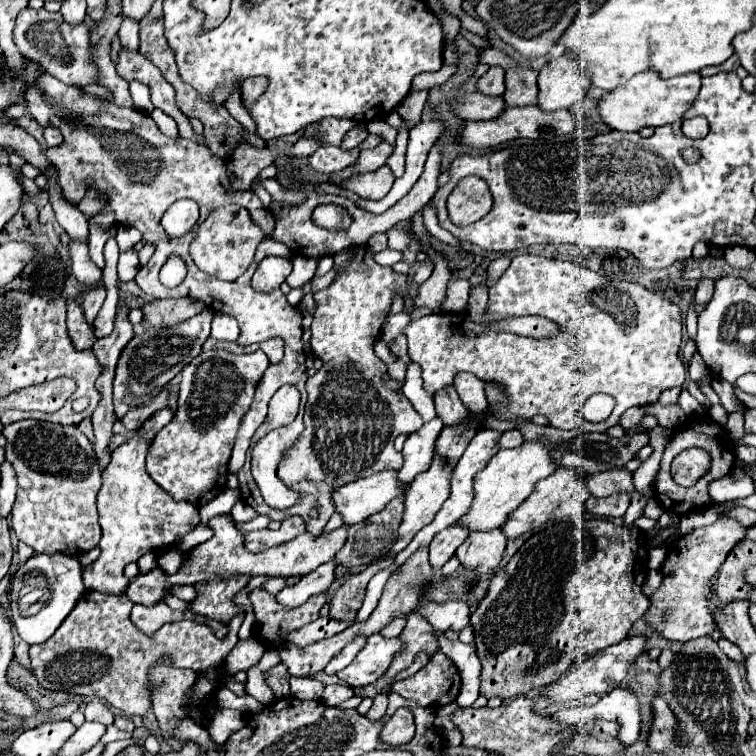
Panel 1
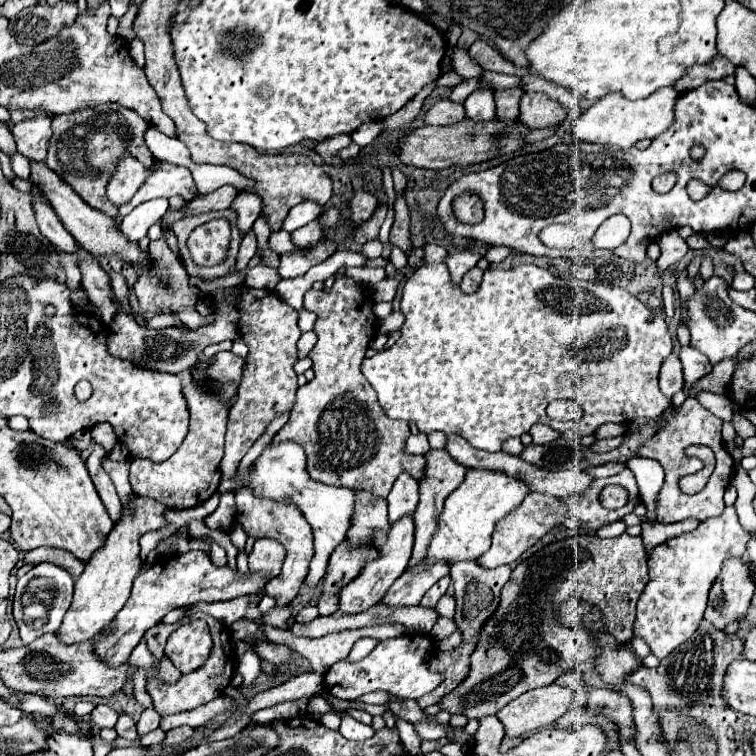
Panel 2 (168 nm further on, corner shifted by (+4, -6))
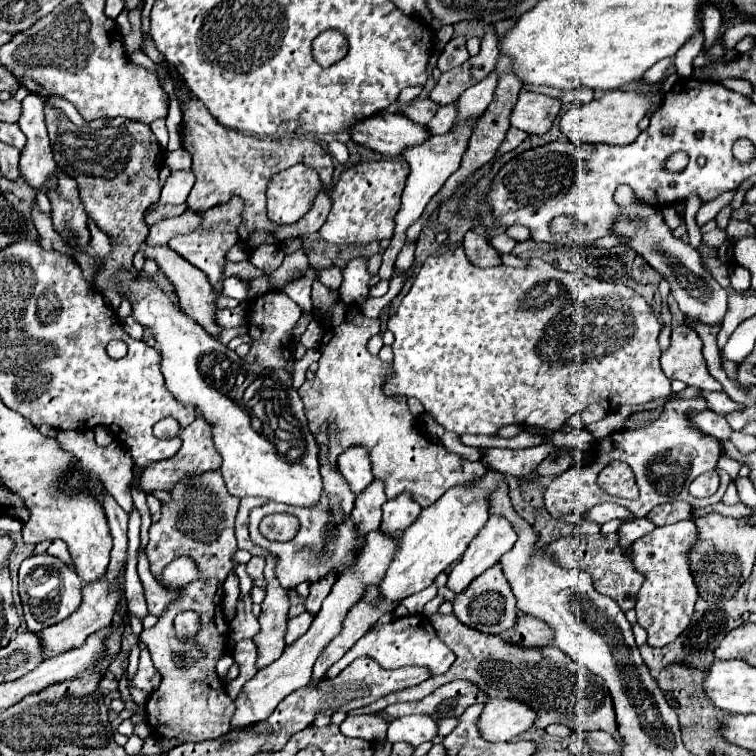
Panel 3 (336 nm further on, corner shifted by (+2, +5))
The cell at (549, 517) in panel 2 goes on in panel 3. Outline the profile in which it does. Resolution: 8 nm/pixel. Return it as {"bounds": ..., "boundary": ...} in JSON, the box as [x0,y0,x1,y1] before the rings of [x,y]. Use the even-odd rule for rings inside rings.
{"bounds":[448,516,518,594],"boundary":[[[490,516],[482,532],[470,542],[462,560],[448,574],[448,588],[456,594],[462,592],[476,576],[494,566],[512,546],[516,544],[518,534],[514,526],[504,516]]]}

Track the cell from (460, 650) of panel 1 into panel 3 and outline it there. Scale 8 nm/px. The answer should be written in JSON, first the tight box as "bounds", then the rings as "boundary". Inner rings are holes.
{"bounds":[388,714,438,746],"boundary":[[[412,714],[396,718],[388,726],[388,742],[408,742],[418,746],[426,740],[432,740],[438,734],[438,722],[430,714]]]}

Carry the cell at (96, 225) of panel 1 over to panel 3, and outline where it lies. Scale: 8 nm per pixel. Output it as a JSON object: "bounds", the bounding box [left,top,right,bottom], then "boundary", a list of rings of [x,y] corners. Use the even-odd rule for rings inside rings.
{"bounds":[164,148,192,172],"boundary":[[[178,148],[178,150],[174,150],[174,152],[164,152],[164,164],[170,168],[170,172],[190,170],[190,168],[192,168],[190,154],[188,154],[184,148]]]}

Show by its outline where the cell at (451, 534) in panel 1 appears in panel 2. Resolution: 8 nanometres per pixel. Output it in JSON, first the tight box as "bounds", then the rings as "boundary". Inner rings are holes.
{"bounds":[380,563,450,607],"boundary":[[[436,563],[436,567],[428,567],[428,571],[422,571],[416,575],[414,571],[406,571],[402,577],[394,581],[394,585],[386,591],[380,603],[388,607],[408,607],[418,605],[422,595],[442,577],[450,573],[450,567],[444,567],[444,563]]]}

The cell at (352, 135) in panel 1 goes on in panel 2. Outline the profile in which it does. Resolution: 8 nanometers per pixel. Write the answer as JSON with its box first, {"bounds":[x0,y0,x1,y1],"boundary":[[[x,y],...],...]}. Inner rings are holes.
{"bounds":[316,135,352,165],"boundary":[[[340,135],[340,137],[328,139],[328,141],[324,141],[324,143],[318,143],[318,145],[316,145],[316,151],[318,151],[326,161],[330,161],[330,163],[334,163],[334,165],[340,165],[342,161],[340,161],[338,157],[334,157],[334,153],[336,153],[338,149],[342,149],[342,147],[348,147],[350,143],[352,143],[352,139],[350,139],[348,135]]]}

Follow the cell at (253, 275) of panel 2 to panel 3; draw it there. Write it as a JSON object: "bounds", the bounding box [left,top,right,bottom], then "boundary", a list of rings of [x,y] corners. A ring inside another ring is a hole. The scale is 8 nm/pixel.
{"bounds":[224,260,264,278],"boundary":[[[244,260],[244,262],[238,262],[238,264],[234,264],[234,262],[228,262],[226,264],[226,268],[224,268],[224,278],[228,278],[228,276],[238,276],[238,278],[258,278],[258,276],[262,276],[264,272],[258,272],[258,268],[254,268],[252,266],[252,262],[250,260]]]}

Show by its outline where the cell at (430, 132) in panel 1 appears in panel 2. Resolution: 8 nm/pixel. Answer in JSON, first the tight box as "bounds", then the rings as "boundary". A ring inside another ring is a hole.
{"bounds":[284,203,320,233],"boundary":[[[300,203],[288,213],[288,217],[284,221],[284,229],[288,233],[292,233],[292,231],[304,227],[306,223],[314,221],[318,215],[320,215],[320,207],[316,207],[314,203]]]}

